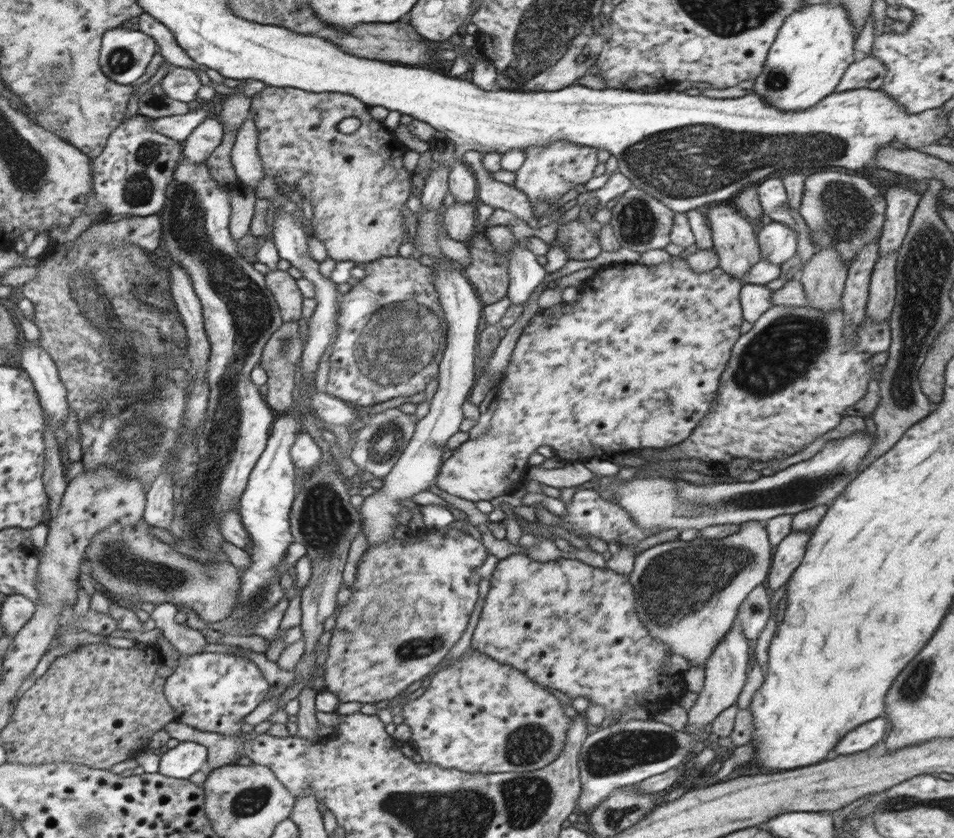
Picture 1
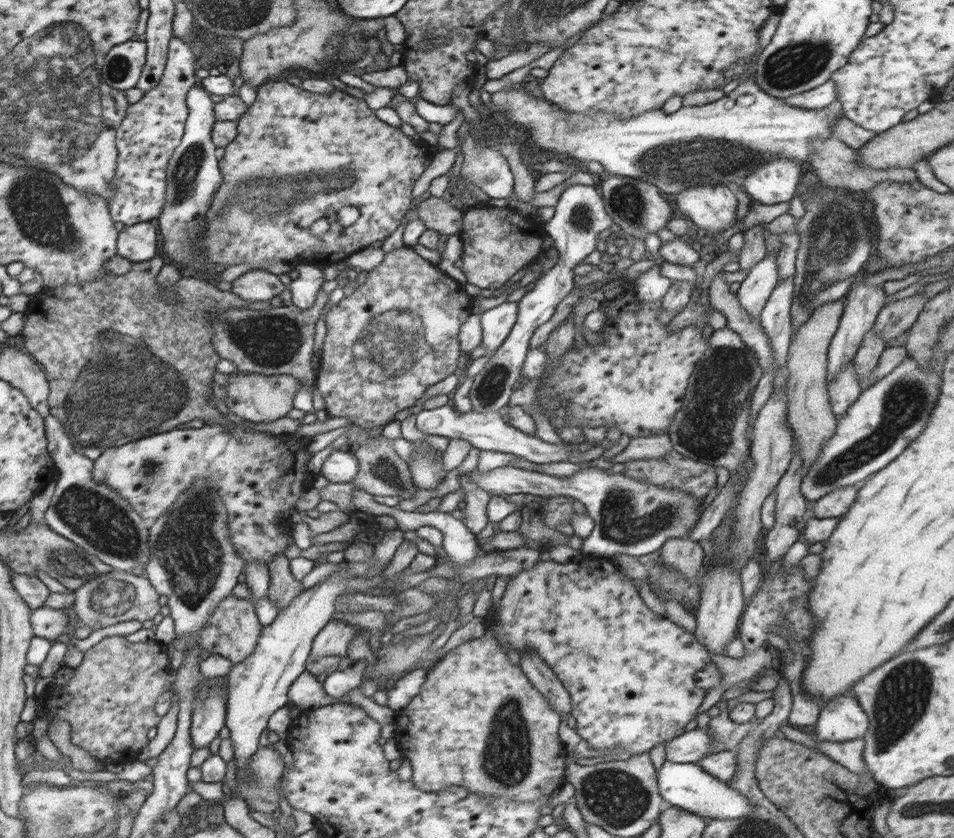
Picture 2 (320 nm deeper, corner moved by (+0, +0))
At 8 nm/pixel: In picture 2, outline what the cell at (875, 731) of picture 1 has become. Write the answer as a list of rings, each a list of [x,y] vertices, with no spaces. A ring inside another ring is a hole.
[[[852,695],[836,696],[820,708],[817,725],[813,727],[817,740],[848,742],[866,736],[868,715]]]

